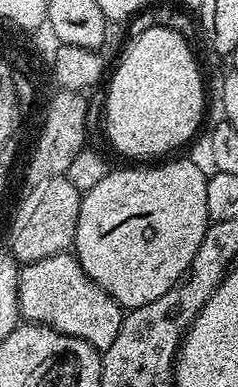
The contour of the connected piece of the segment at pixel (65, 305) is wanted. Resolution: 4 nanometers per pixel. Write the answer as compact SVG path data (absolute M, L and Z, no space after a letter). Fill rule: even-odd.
M69 251L21 265L17 275L17 302L26 322L46 325L63 335L83 339L98 351L111 347L115 335L119 335L123 316L121 306L85 274L76 256Z

